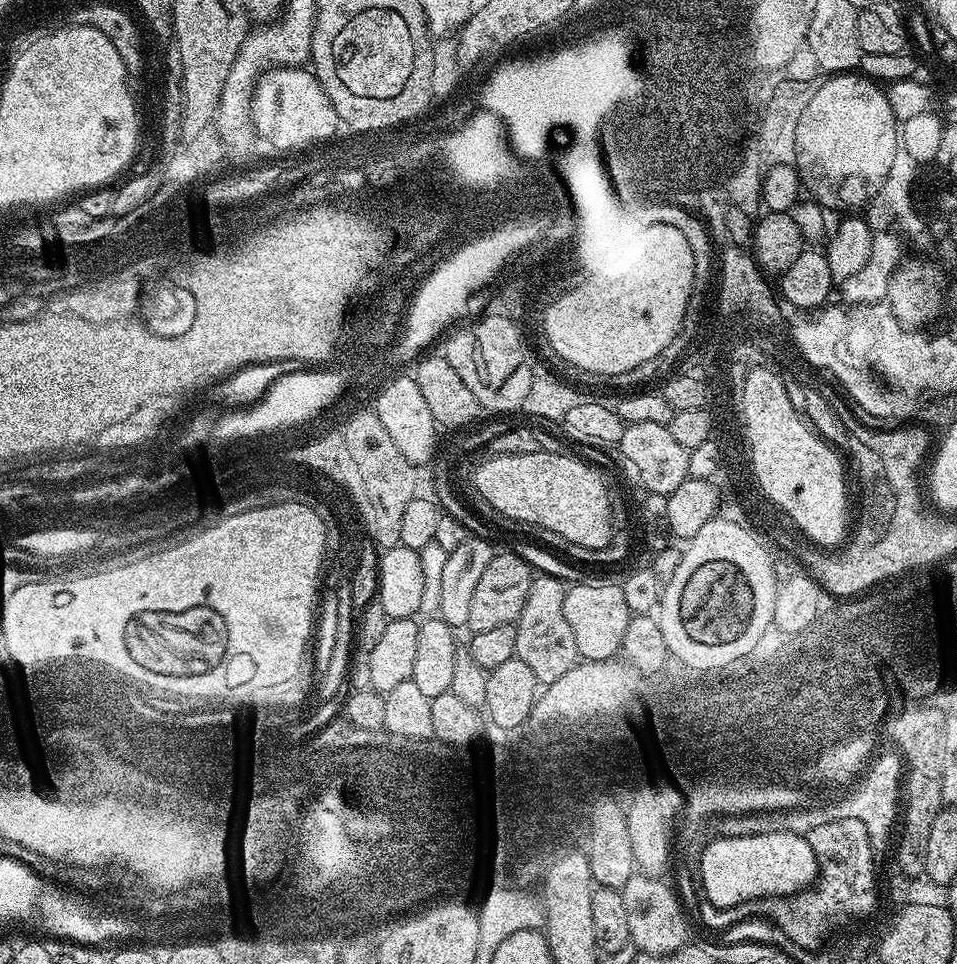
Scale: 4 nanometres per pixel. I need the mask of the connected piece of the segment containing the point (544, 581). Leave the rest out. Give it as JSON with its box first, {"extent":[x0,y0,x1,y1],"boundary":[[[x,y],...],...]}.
{"extent":[514,575,580,686],"boundary":[[[533,575],[530,594],[526,594],[526,606],[514,625],[516,629],[515,659],[526,662],[534,670],[534,678],[541,685],[547,686],[558,682],[566,670],[578,663],[580,651],[578,642],[574,642],[574,633],[566,623],[566,584],[556,576]]]}

